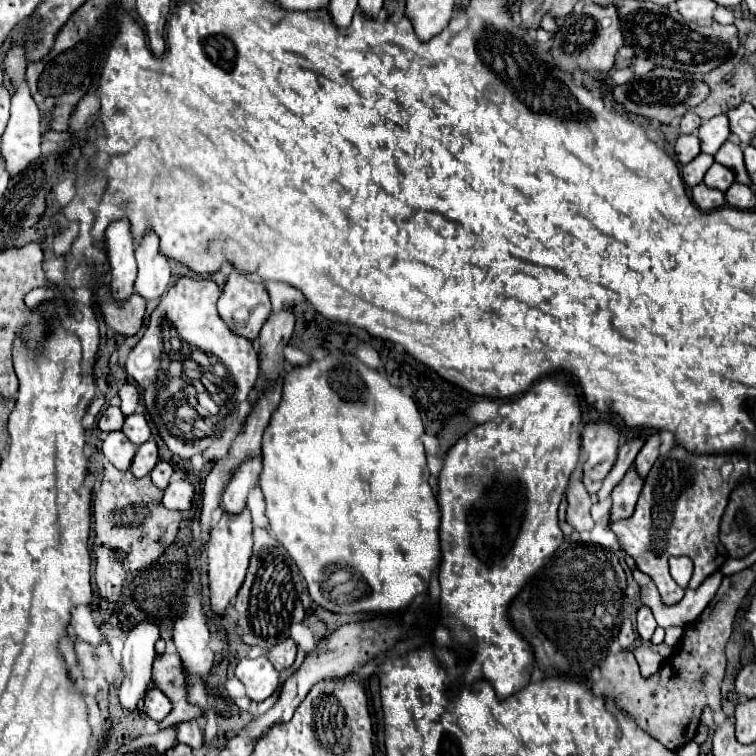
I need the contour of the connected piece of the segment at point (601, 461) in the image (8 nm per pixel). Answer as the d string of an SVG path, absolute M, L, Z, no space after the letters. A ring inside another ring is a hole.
M612 422L586 424L582 430L582 450L586 452L584 476L600 482L608 476L618 454L618 428Z

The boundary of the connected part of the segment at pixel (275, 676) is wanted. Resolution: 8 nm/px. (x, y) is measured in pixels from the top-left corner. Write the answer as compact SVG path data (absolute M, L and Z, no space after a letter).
M266 656L244 658L236 666L236 678L246 686L246 694L254 702L262 702L278 688L280 674L274 670Z

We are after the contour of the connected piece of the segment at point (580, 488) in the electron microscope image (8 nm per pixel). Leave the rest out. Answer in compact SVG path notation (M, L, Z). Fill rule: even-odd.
M570 478L570 486L566 490L566 500L568 500L568 510L566 510L566 520L568 524L574 526L574 530L584 532L584 530L592 530L594 520L590 516L590 494L584 488L582 480L578 478Z

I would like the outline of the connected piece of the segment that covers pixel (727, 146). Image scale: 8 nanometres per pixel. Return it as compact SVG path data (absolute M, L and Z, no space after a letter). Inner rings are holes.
M726 140L722 144L722 148L714 154L714 160L720 162L722 166L728 166L734 176L736 176L736 182L740 184L750 184L750 178L748 178L748 172L744 168L744 158L742 158L742 148L730 140Z

